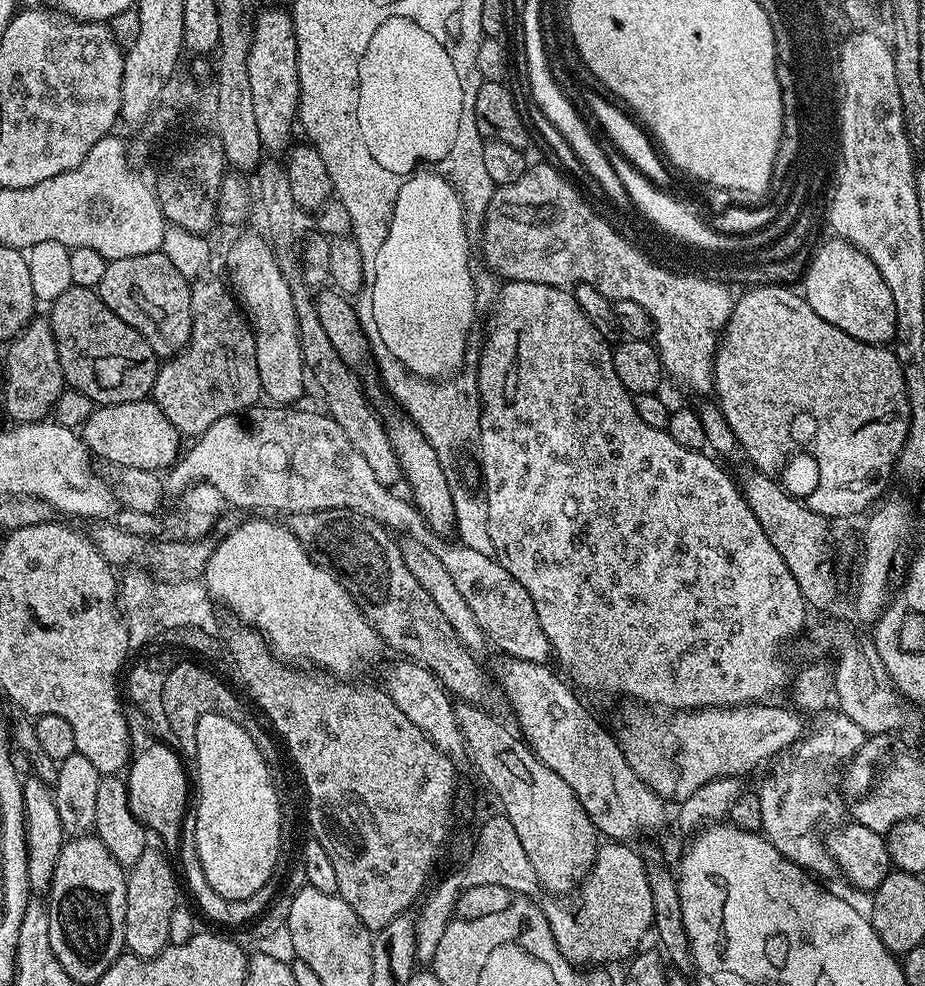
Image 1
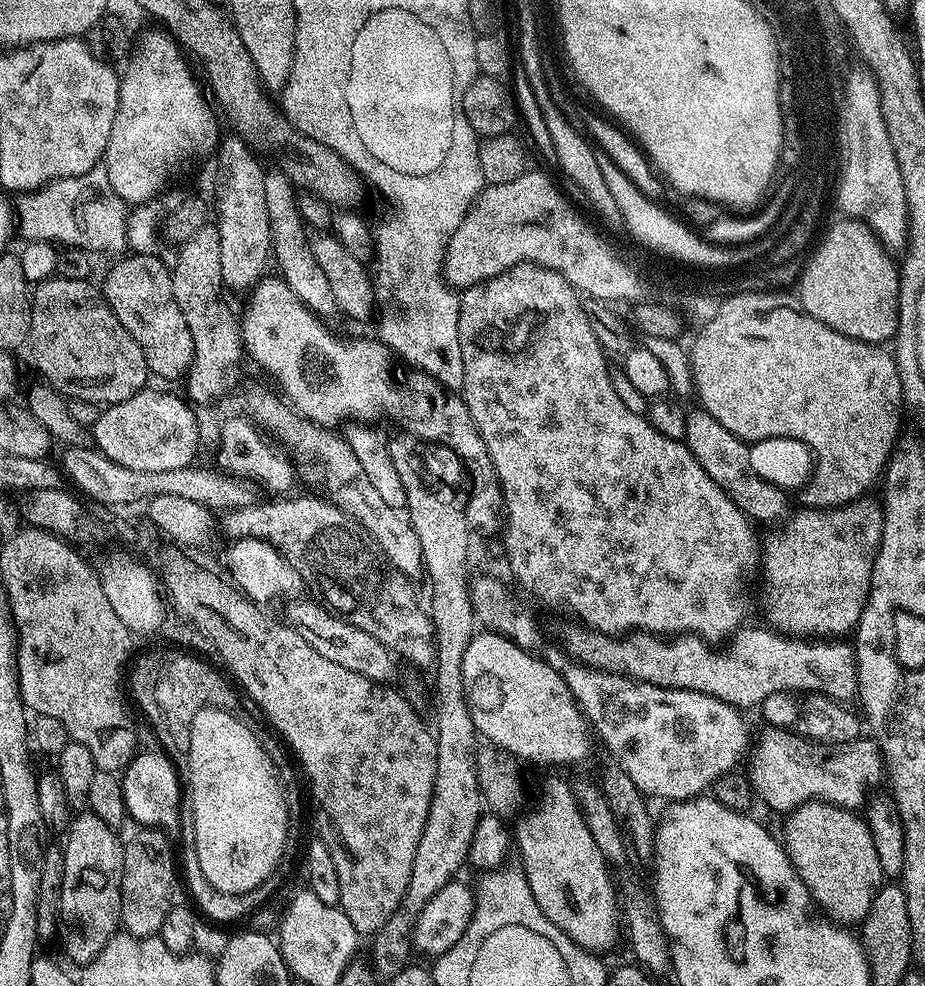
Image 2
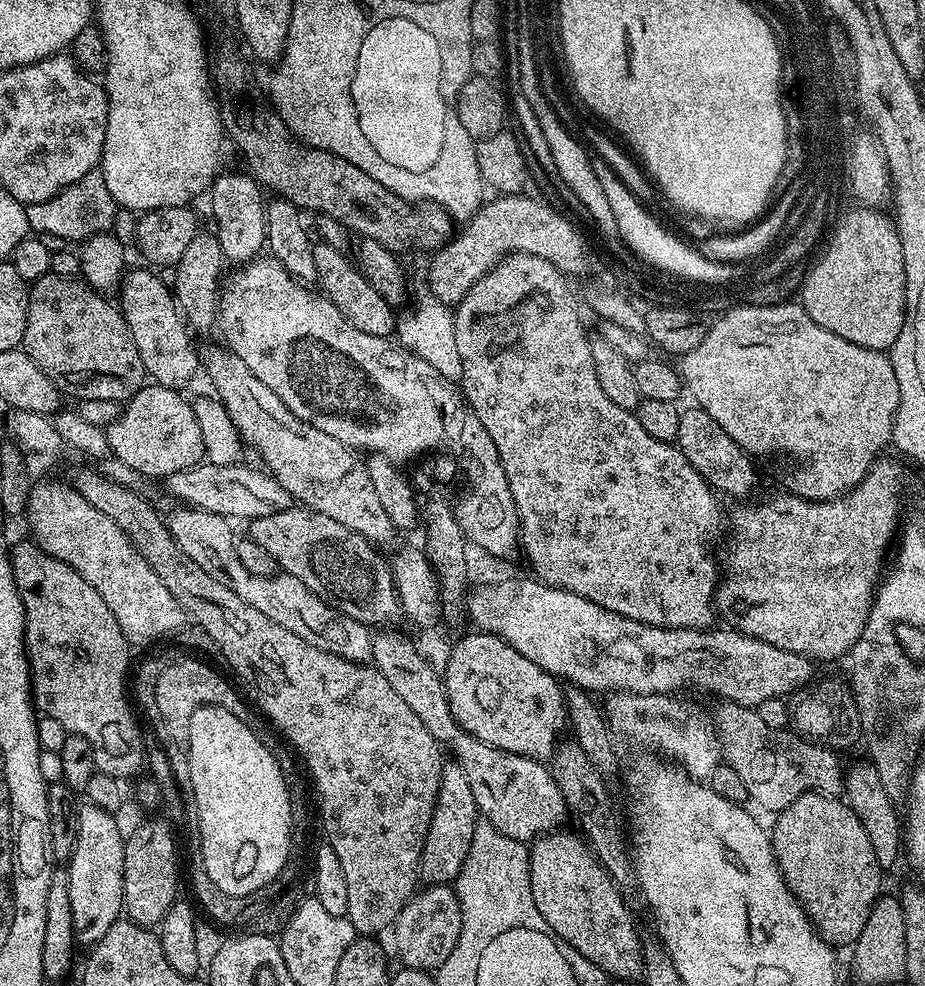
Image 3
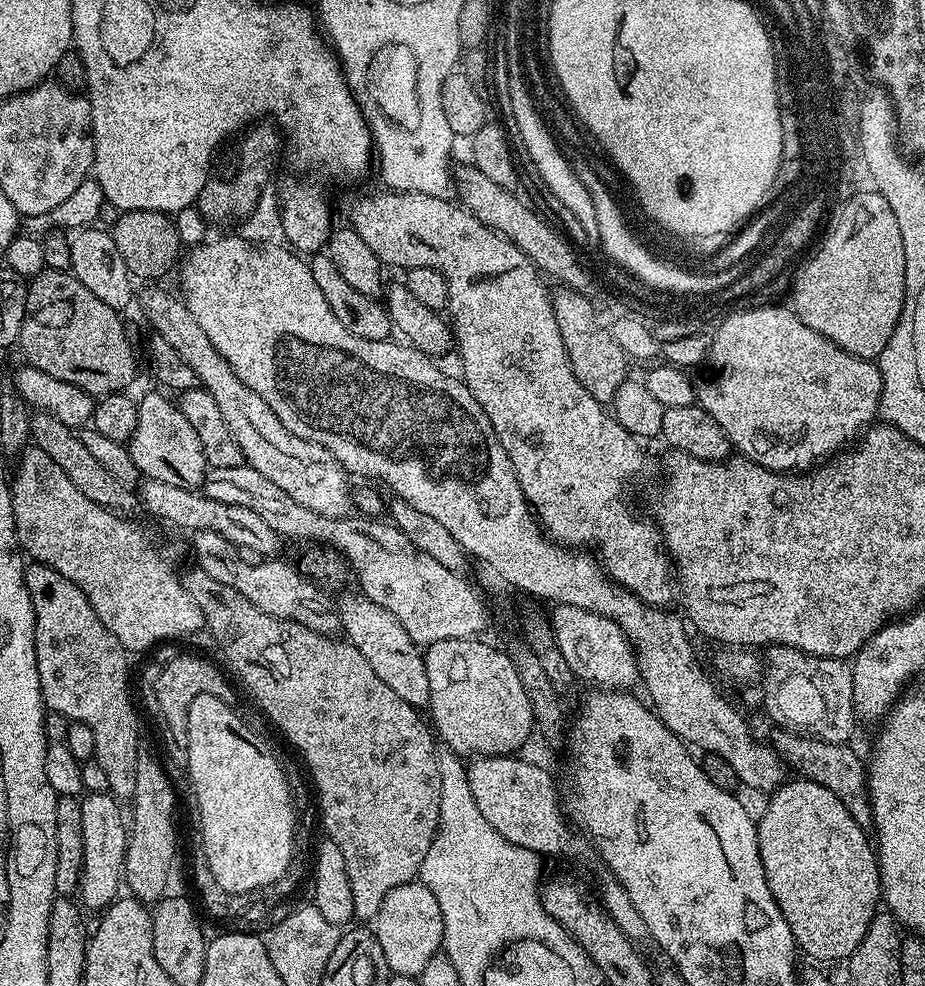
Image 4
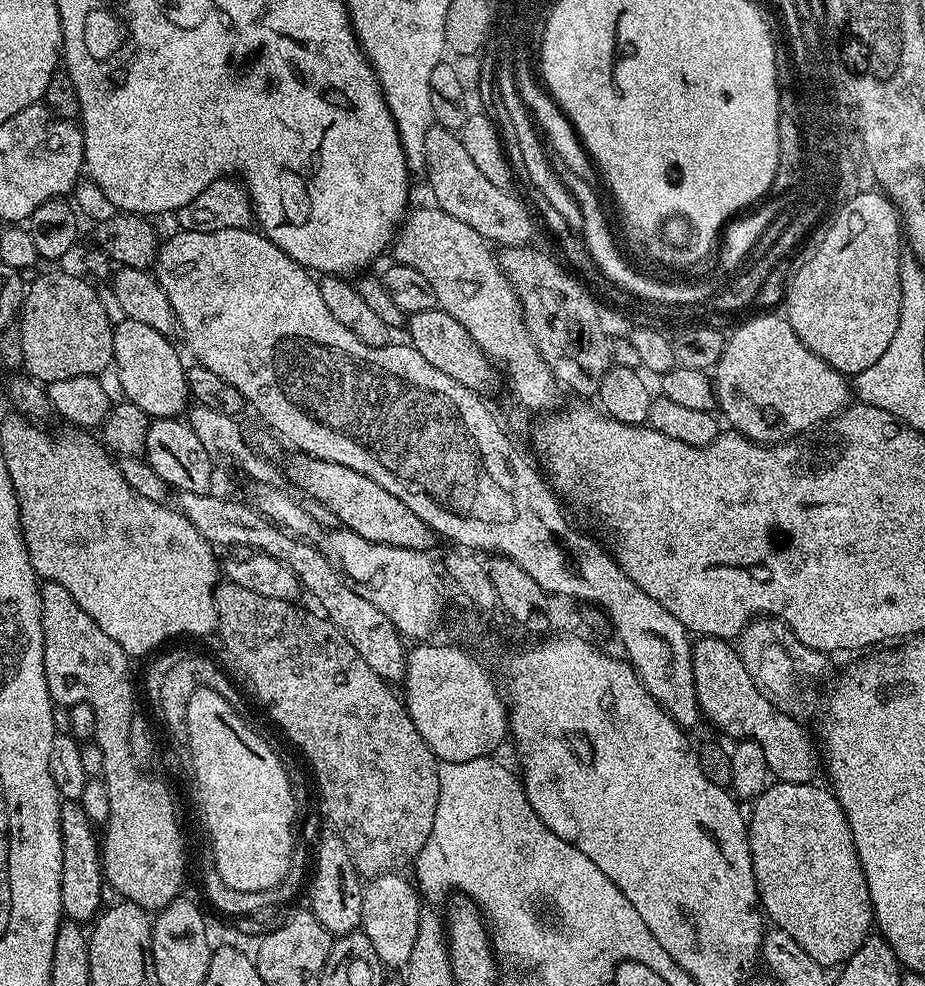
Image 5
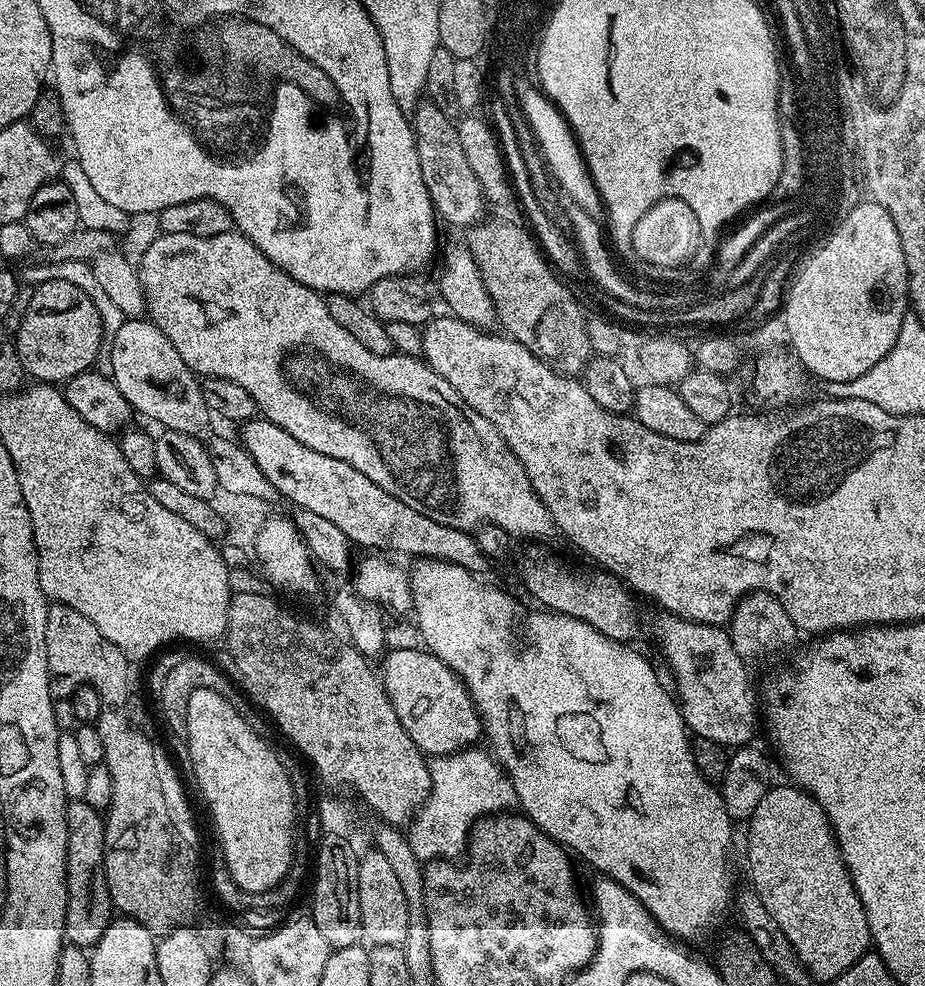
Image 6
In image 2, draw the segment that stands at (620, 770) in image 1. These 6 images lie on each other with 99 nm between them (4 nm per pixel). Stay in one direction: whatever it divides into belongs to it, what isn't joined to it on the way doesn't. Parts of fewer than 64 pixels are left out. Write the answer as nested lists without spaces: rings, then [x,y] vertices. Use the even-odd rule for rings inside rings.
[[[487,630],[477,631],[473,636],[470,646],[466,646],[466,658],[462,658],[462,682],[466,690],[466,698],[468,699],[468,709],[472,715],[472,721],[476,727],[477,733],[481,737],[484,736],[489,745],[495,746],[497,749],[503,750],[509,757],[515,758],[517,761],[529,760],[532,764],[580,764],[588,756],[588,751],[592,748],[592,740],[594,744],[594,736],[590,731],[590,725],[584,718],[584,713],[580,707],[576,705],[574,694],[570,694],[570,690],[566,686],[566,682],[558,674],[558,670],[554,670],[539,656],[522,650],[514,642],[510,642],[506,637],[500,636],[497,632],[489,632]]]

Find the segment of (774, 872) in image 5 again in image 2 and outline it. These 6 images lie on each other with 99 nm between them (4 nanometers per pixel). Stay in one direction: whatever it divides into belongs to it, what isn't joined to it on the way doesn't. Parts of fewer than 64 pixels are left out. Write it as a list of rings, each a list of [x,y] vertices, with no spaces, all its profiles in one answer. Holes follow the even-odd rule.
[[[809,800],[787,813],[785,820],[783,846],[820,911],[841,926],[859,925],[886,880],[867,819],[850,808]]]

